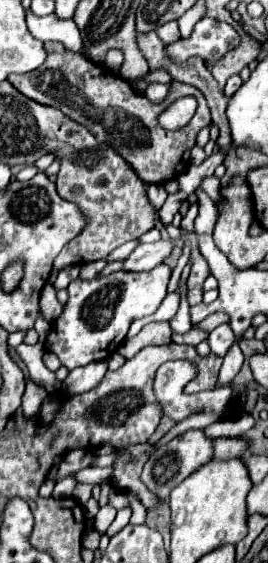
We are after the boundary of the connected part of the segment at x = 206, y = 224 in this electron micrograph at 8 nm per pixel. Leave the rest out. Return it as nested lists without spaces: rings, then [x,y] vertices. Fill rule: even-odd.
[[[196,192],[196,202],[198,202],[198,216],[196,216],[194,228],[196,228],[196,232],[212,234],[212,228],[218,218],[218,208],[206,192]]]

